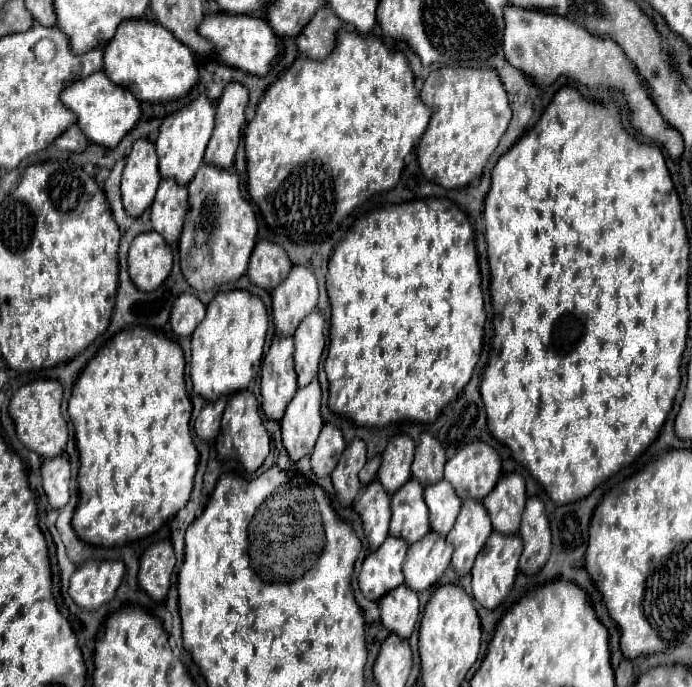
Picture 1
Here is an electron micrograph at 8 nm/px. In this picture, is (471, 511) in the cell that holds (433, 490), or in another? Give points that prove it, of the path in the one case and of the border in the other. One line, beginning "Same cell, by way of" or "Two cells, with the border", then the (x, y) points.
Two cells, with the border (446, 537), (448, 535), (448, 532), (454, 527), (454, 522), (456, 521), (458, 514), (460, 513), (463, 501)

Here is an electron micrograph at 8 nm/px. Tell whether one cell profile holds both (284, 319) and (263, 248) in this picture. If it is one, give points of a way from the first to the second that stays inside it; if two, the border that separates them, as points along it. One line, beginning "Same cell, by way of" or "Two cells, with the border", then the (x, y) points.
Two cells, with the border (271, 293), (271, 291), (276, 286), (278, 286), (278, 284), (282, 282), (282, 280), (286, 278), (286, 276), (290, 273), (293, 264)

